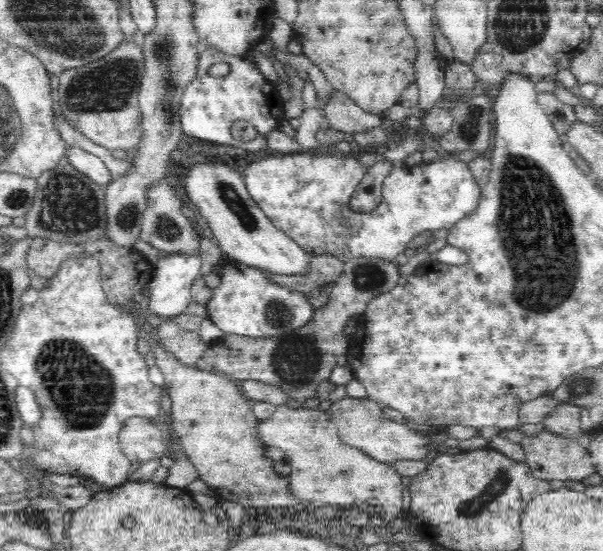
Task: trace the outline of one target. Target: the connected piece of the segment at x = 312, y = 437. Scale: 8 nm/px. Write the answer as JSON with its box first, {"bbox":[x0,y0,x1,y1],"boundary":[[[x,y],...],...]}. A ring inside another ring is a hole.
{"bbox":[255,405,402,534],"boundary":[[[286,405],[279,406],[276,412],[266,420],[260,421],[255,428],[257,436],[266,446],[276,446],[284,453],[284,460],[291,466],[288,492],[298,500],[310,502],[312,507],[336,505],[348,508],[364,506],[368,499],[376,499],[384,508],[383,534],[389,534],[389,521],[401,516],[402,510],[402,481],[389,463],[378,462],[356,447],[347,445],[337,433],[332,415],[328,411],[314,409],[292,409]]]}

